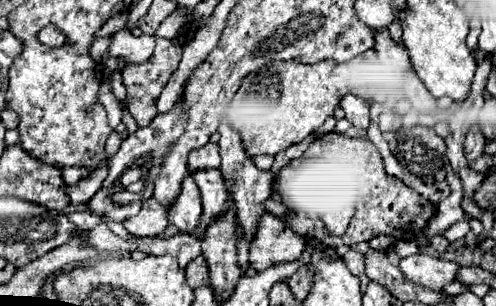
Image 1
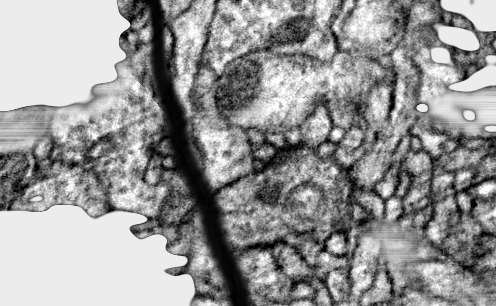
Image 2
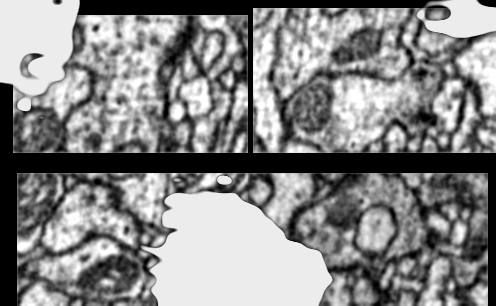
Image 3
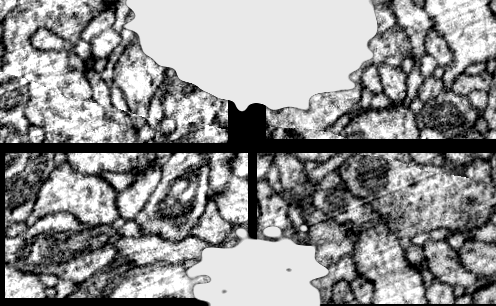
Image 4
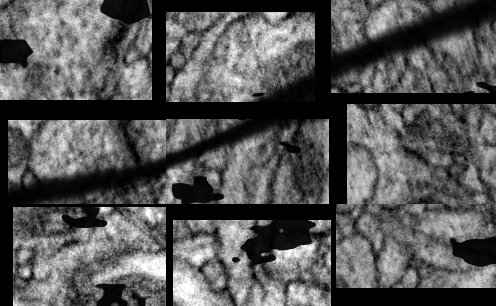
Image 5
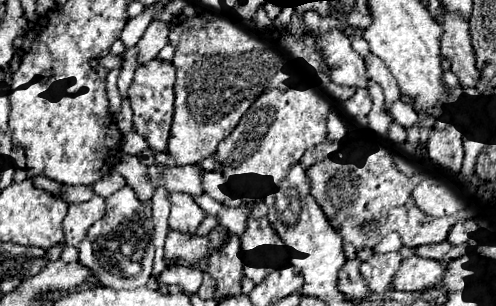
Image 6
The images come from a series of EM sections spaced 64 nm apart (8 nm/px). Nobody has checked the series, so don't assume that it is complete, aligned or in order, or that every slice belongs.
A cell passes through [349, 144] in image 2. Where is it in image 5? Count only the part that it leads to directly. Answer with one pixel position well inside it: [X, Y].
[381, 83]

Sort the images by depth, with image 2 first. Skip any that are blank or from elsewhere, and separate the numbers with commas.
2, 3, 5, 1, 4, 6

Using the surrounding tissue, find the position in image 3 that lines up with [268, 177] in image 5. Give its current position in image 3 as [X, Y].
[305, 214]

